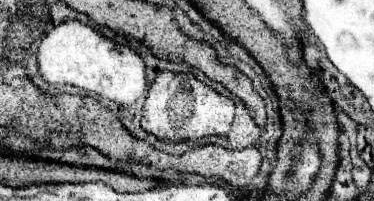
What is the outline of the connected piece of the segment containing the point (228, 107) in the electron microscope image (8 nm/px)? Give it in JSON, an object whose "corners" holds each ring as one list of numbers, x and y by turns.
{"corners":[[160,72,148,90,144,102,142,128,162,142,188,142,204,136,226,136,234,120,234,102,216,90,198,82,190,74]]}

